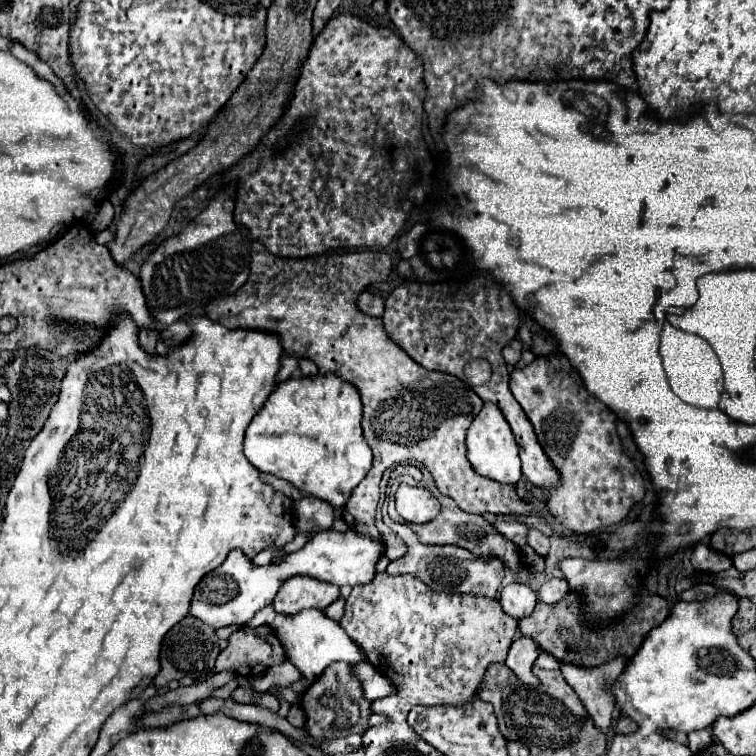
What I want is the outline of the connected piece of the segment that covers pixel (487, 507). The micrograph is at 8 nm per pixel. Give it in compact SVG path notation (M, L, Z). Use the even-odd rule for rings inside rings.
M256 241L256 243L252 245L252 263L250 263L250 277L248 277L248 281L246 281L236 293L212 301L212 307L206 307L206 317L212 319L212 321L218 321L220 325L226 325L226 327L230 327L230 329L252 329L252 331L274 333L274 335L278 335L278 339L280 339L282 349L284 349L286 355L296 357L296 359L312 359L312 361L318 365L318 369L320 369L322 375L338 373L340 379L352 383L352 385L358 389L360 399L362 399L362 407L364 407L364 413L362 413L362 429L364 429L364 437L366 437L370 449L374 451L374 465L372 465L372 469L368 471L368 475L364 477L364 481L354 489L352 497L348 499L348 503L346 503L346 507L344 507L344 509L346 509L346 525L348 525L352 531L362 533L362 535L376 537L374 515L376 515L376 509L380 499L382 473L384 473L386 467L390 467L390 465L394 465L394 463L404 463L404 461L416 461L416 463L422 463L422 465L432 473L438 491L440 491L442 495L452 497L452 499L460 505L460 509L466 511L466 513L474 513L474 515L486 515L486 513L490 513L490 515L506 515L508 519L510 519L510 515L516 515L516 517L518 517L518 515L528 513L528 511L534 513L534 507L528 505L528 503L524 503L524 501L516 495L516 489L514 489L512 485L504 485L504 483L496 483L496 481L492 481L492 479L480 477L480 475L470 467L470 463L468 463L468 459L466 459L466 443L464 443L464 439L466 439L466 429L470 427L470 423L472 423L474 415L478 413L478 409L482 409L482 405L484 405L482 399L480 399L480 397L478 397L478 395L476 395L464 381L460 381L458 377L452 377L452 375L448 375L448 373L428 371L428 369L420 367L418 363L414 363L414 361L412 361L412 359L410 359L410 357L408 357L408 355L406 355L394 341L388 339L388 335L386 335L386 331L384 331L384 325L382 325L382 319L368 317L368 315L360 313L360 309L356 307L358 295L360 295L364 289L368 289L370 285L380 283L382 279L388 279L390 271L392 271L392 261L390 261L388 253L384 253L384 251L370 251L370 249L366 249L366 251L354 251L354 253L350 253L350 255L346 255L346 253L324 253L324 255L306 257L306 259L284 259L284 257L272 255L260 241Z

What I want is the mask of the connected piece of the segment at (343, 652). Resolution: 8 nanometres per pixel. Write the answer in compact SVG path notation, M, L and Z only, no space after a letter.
M304 609L296 615L276 615L272 629L276 631L280 643L284 643L286 659L302 673L308 683L314 683L322 675L322 671L338 659L344 659L346 663L366 661L360 647L356 647L356 643L346 635L340 623L328 619L318 609Z

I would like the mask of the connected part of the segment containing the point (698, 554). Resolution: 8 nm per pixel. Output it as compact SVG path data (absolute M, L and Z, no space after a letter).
M698 543L692 551L692 565L696 571L704 573L716 573L716 571L726 571L732 567L732 559L728 555L722 555L720 551L712 549L710 545Z

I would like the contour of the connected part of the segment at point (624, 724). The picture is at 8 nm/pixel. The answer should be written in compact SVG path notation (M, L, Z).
M620 715L612 733L632 733L632 731L636 731L636 727L638 725L632 719L628 719L628 715Z

